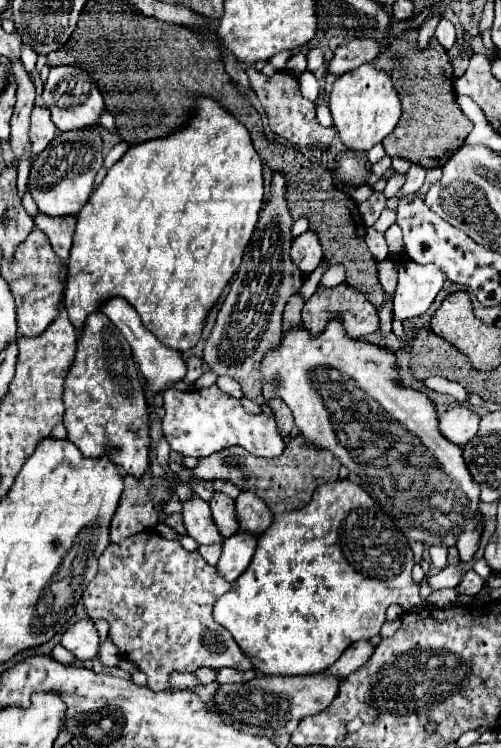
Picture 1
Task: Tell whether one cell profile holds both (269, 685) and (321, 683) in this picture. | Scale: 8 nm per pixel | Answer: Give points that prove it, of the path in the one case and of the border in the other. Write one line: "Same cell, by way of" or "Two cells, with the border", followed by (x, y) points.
Same cell, by way of (295, 686)

